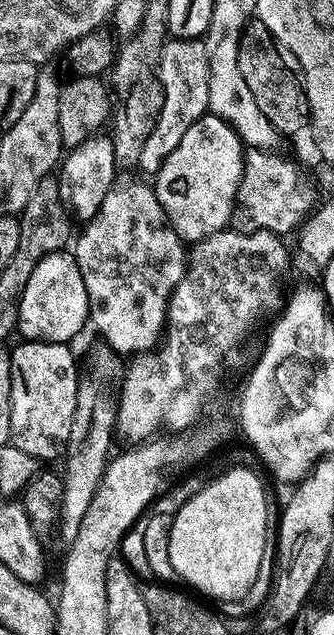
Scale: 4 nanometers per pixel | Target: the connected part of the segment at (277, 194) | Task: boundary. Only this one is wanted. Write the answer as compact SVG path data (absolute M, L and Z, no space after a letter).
M247 148L243 158L243 177L239 183L239 195L237 208L240 213L244 212L252 220L254 227L276 234L283 232L294 233L303 224L308 215L307 188L303 185L303 176L299 168L287 156L282 156L282 151L268 150L266 148Z

